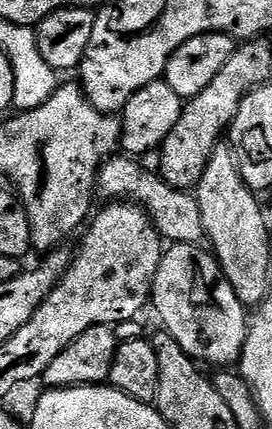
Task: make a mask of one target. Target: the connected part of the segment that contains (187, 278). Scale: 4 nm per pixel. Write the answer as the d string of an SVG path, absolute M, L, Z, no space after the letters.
M171 244L163 252L152 290L152 309L166 321L165 332L171 333L184 351L199 363L230 367L242 356L248 328L248 309L236 299L213 252L196 245Z

